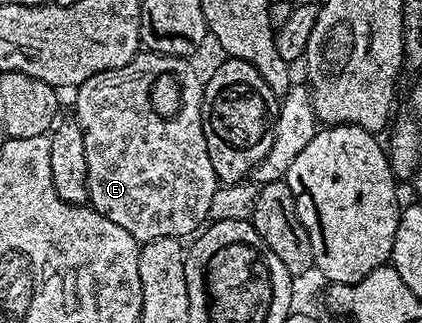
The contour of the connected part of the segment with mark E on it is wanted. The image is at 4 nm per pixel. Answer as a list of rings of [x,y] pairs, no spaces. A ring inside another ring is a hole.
[[[142,50],[132,58],[132,62],[119,68],[104,70],[100,74],[92,74],[92,78],[88,78],[76,88],[78,97],[74,100],[75,109],[73,108],[73,111],[77,115],[80,130],[84,134],[84,158],[88,158],[86,185],[90,195],[89,207],[93,208],[95,212],[99,212],[104,218],[108,218],[108,222],[116,222],[116,226],[128,230],[128,234],[132,234],[132,238],[136,238],[139,242],[160,240],[169,236],[187,238],[186,236],[191,235],[190,237],[193,237],[207,223],[212,206],[212,194],[216,194],[216,190],[220,186],[216,170],[212,170],[212,158],[208,158],[208,146],[202,129],[202,89],[204,84],[201,79],[198,81],[198,76],[194,73],[194,68],[190,63],[189,59],[181,56],[165,56],[159,52]],[[164,82],[169,84],[174,94],[174,102],[168,110],[164,110],[158,104],[158,90]]]

